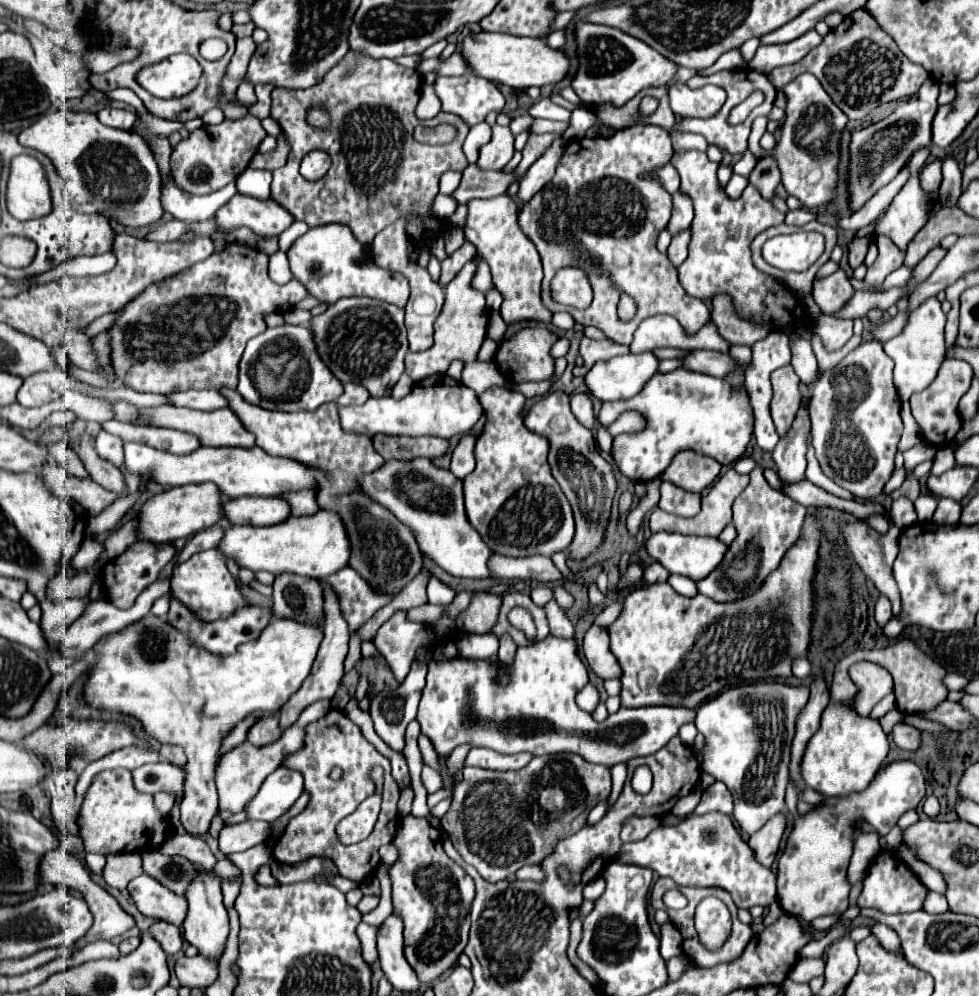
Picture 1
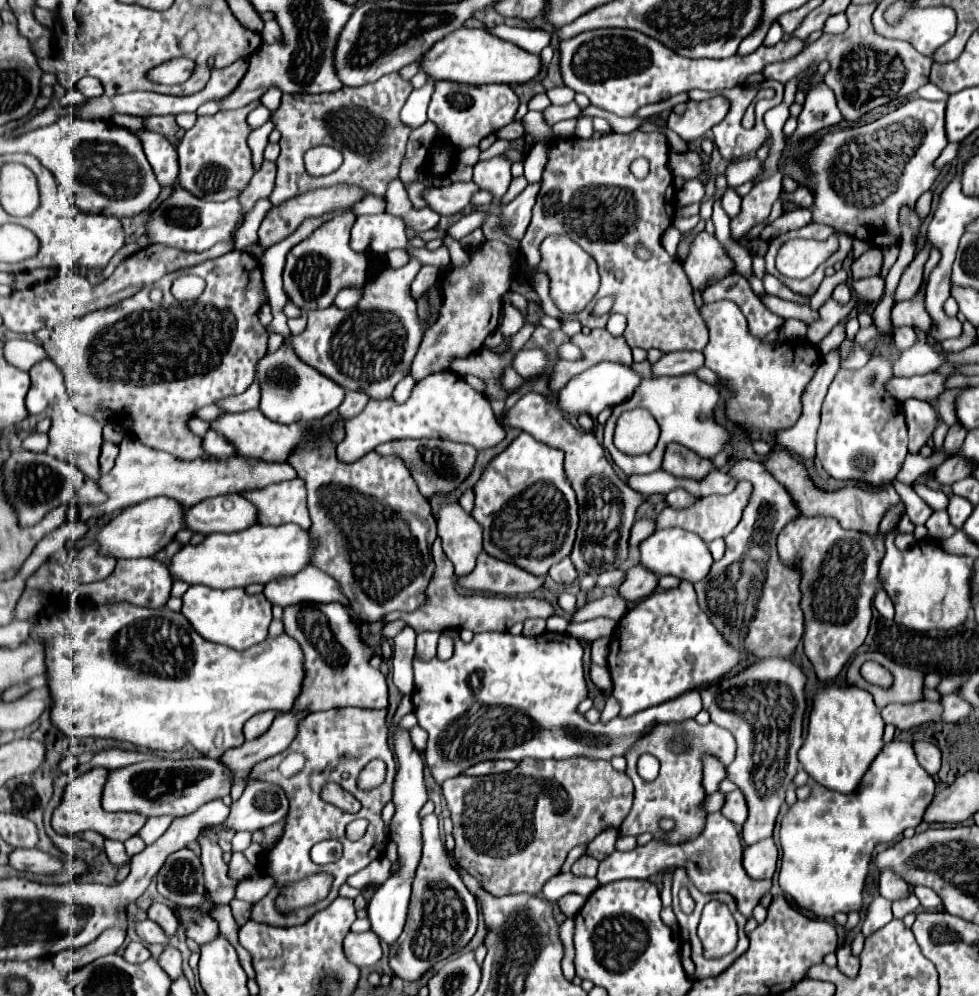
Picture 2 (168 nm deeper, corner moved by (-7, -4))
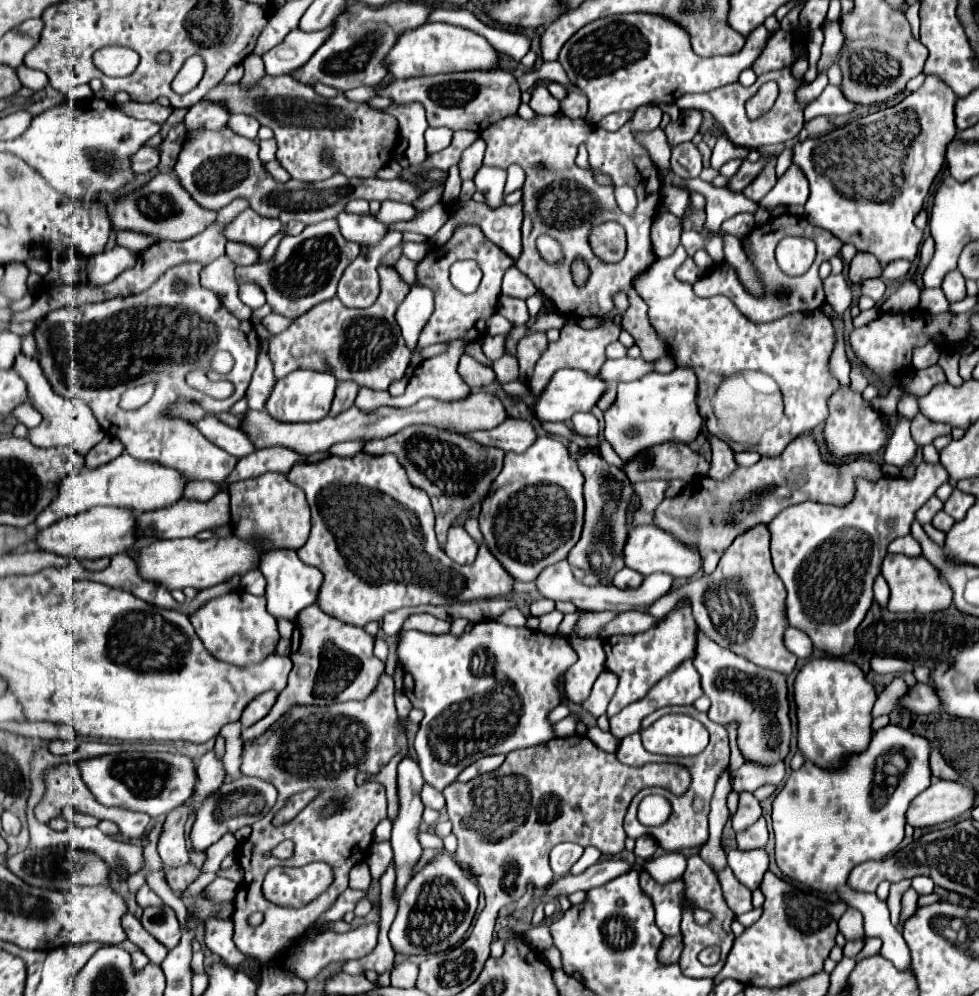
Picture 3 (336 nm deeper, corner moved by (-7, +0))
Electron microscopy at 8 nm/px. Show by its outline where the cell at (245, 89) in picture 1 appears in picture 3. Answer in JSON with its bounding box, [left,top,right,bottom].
[228,114,260,140]

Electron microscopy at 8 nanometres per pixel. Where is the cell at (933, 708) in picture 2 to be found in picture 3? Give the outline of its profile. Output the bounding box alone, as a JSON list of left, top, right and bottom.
[872,676,908,718]

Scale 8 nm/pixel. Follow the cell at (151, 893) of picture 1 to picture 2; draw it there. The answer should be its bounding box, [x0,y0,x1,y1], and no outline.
[178,908,218,944]

